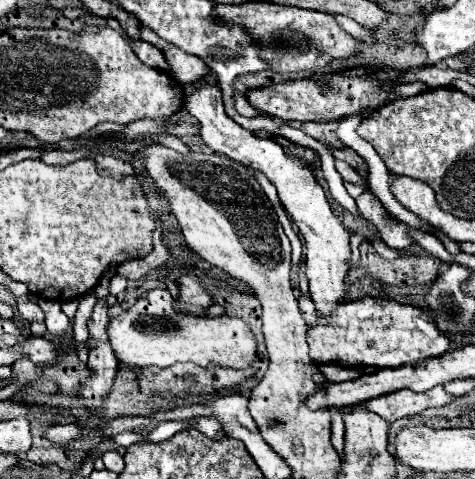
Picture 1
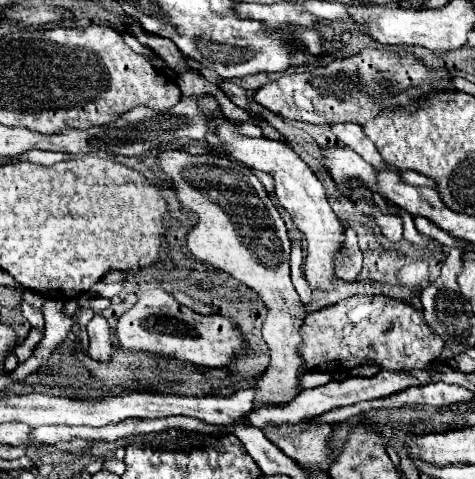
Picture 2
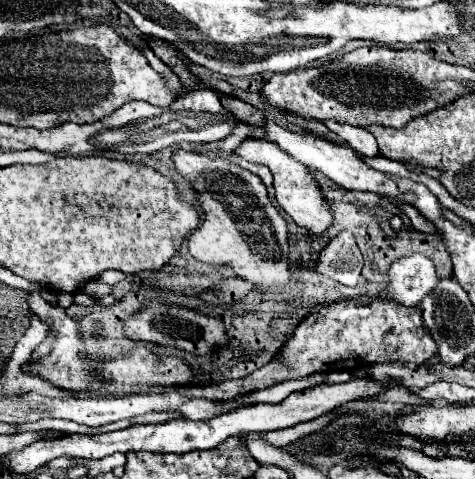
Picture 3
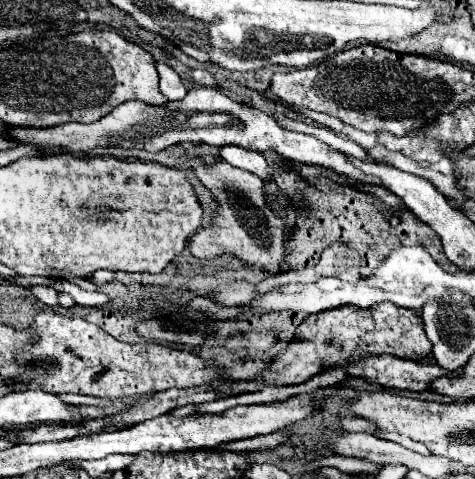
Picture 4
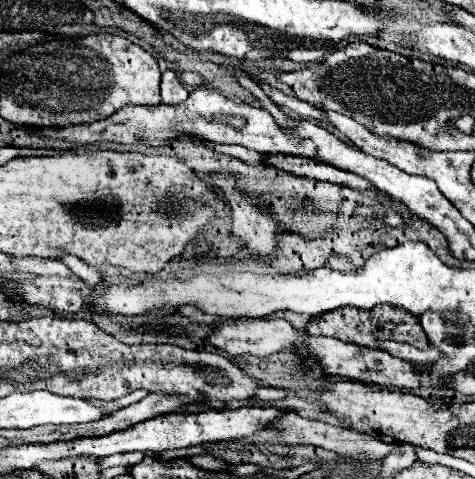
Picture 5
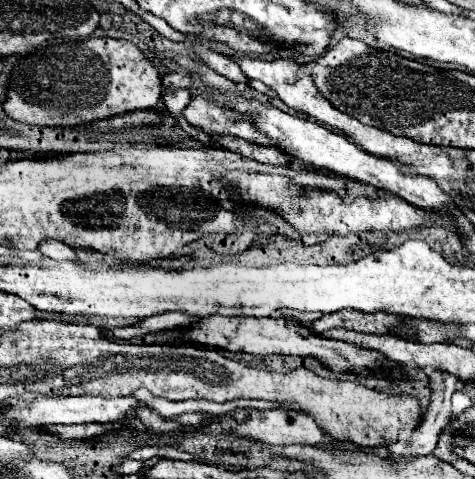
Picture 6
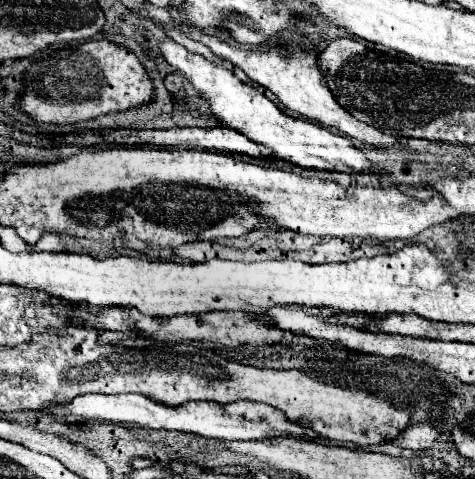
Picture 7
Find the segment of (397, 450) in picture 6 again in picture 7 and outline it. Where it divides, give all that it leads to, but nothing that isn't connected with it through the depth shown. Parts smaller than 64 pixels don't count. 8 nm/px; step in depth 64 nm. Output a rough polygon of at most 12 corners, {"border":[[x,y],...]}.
{"border":[[434,422],[412,426],[396,444],[410,450],[432,446],[438,428]]}

